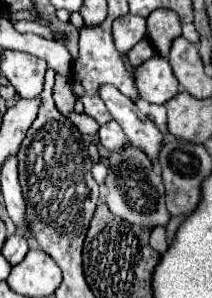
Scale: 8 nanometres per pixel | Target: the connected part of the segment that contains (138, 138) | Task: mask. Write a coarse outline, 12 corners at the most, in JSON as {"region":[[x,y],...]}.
{"region":[[112,85],[98,93],[130,143],[156,163],[162,135]]}

